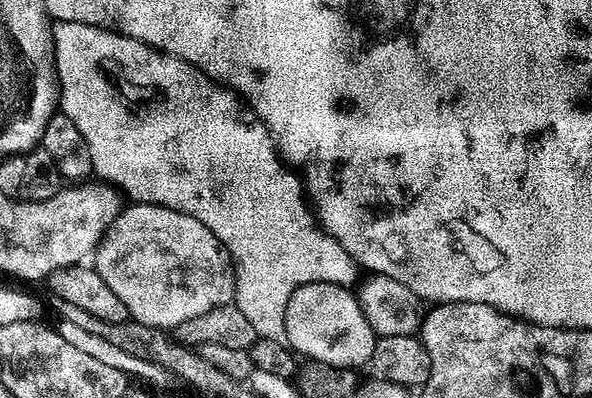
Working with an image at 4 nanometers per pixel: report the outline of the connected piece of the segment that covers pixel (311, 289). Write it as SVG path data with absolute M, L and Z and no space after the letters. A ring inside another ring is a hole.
M310 282L299 286L286 305L285 331L286 343L296 354L334 368L360 369L370 364L377 341L358 296L335 282Z

